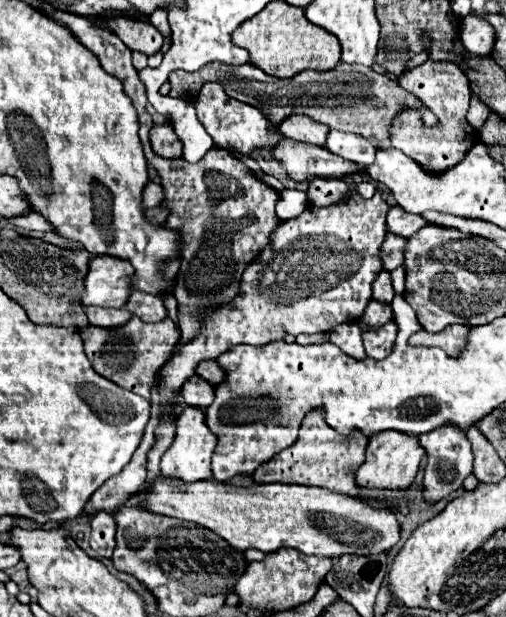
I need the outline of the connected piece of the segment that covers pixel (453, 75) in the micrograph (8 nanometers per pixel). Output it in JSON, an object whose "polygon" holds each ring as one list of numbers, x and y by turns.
{"polygon":[[428,60,408,70,408,74,398,82,404,90,418,96,438,116,440,124,436,130,420,130,418,112,406,110,404,114,398,114,396,122,392,124,392,146,432,170,446,170,448,166,460,162,460,158,464,158,464,154,472,148,474,140,478,138,478,132,472,130,472,126,468,126,466,120,472,94,470,94,470,82,464,76,464,72,456,64]]}

